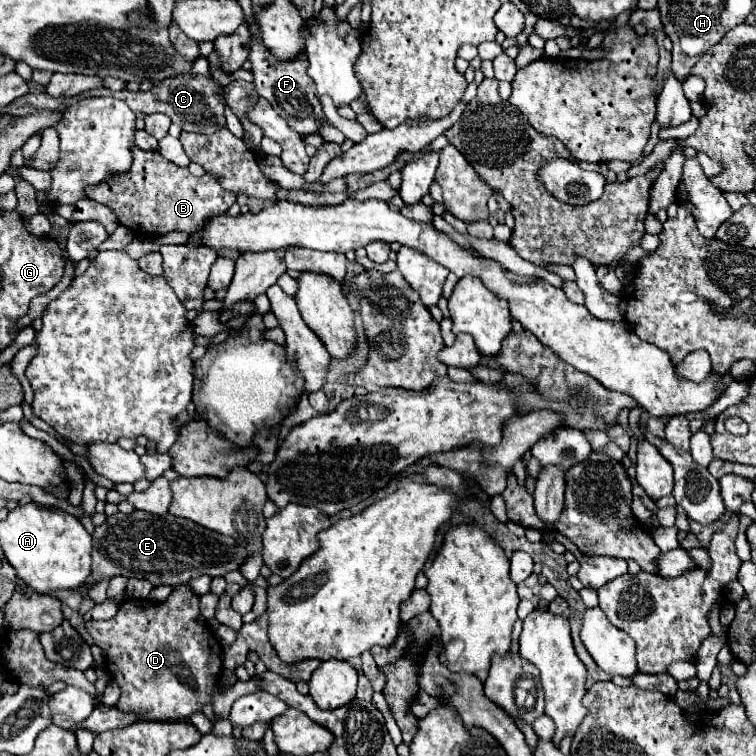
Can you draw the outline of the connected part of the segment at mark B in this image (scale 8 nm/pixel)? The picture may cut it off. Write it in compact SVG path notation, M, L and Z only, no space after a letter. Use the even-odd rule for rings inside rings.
M132 146L130 150L134 156L130 170L112 176L102 184L88 186L86 196L112 208L118 216L118 222L136 234L162 236L172 230L190 234L200 228L204 218L224 214L236 202L236 194L220 188L220 184L210 174L196 178L188 172L188 168L172 164L156 150L146 152L138 146Z

